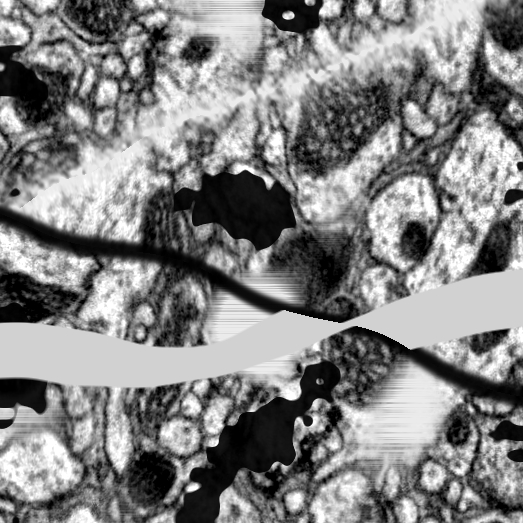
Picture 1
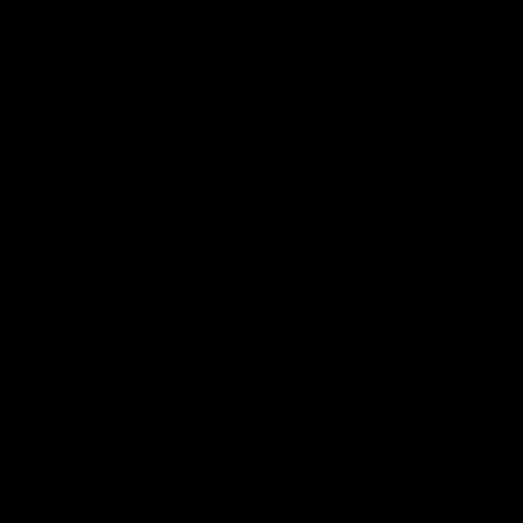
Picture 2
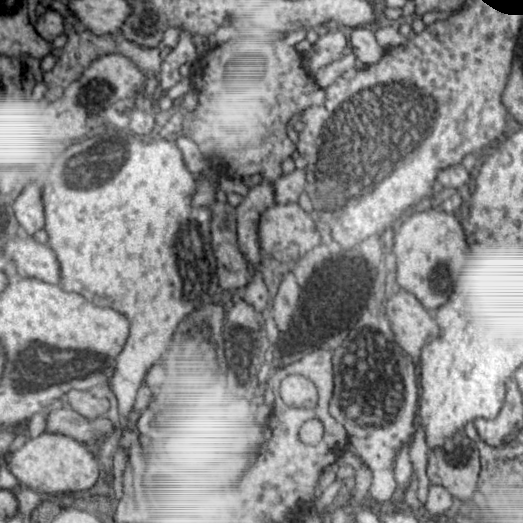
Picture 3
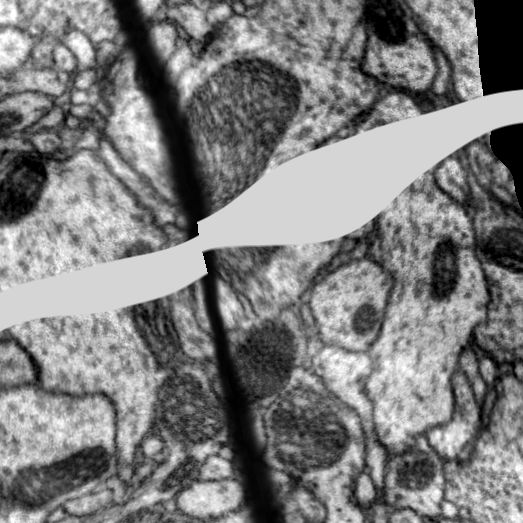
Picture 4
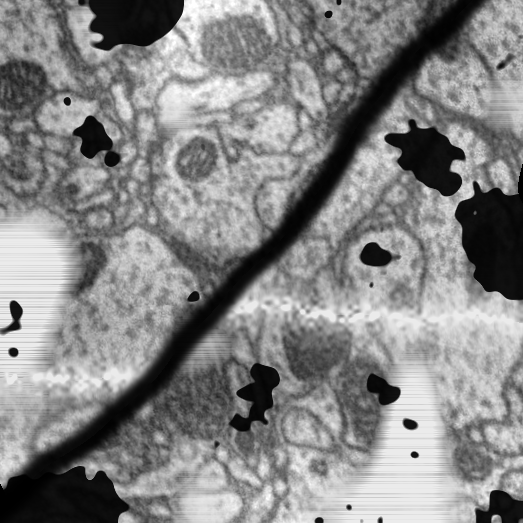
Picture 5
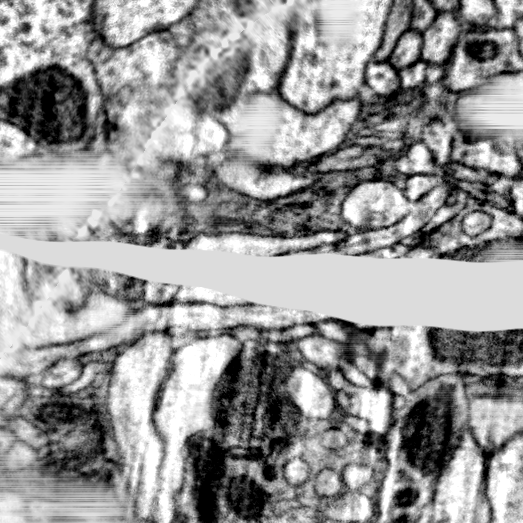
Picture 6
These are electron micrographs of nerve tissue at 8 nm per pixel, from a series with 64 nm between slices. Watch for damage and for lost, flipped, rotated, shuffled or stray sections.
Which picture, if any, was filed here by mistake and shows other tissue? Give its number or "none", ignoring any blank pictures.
6

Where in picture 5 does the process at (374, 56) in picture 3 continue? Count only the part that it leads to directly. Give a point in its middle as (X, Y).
(305, 85)

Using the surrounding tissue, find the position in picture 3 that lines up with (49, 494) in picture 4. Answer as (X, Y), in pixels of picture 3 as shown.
(57, 376)

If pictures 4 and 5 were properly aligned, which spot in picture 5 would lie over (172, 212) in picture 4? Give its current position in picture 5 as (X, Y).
(207, 276)

